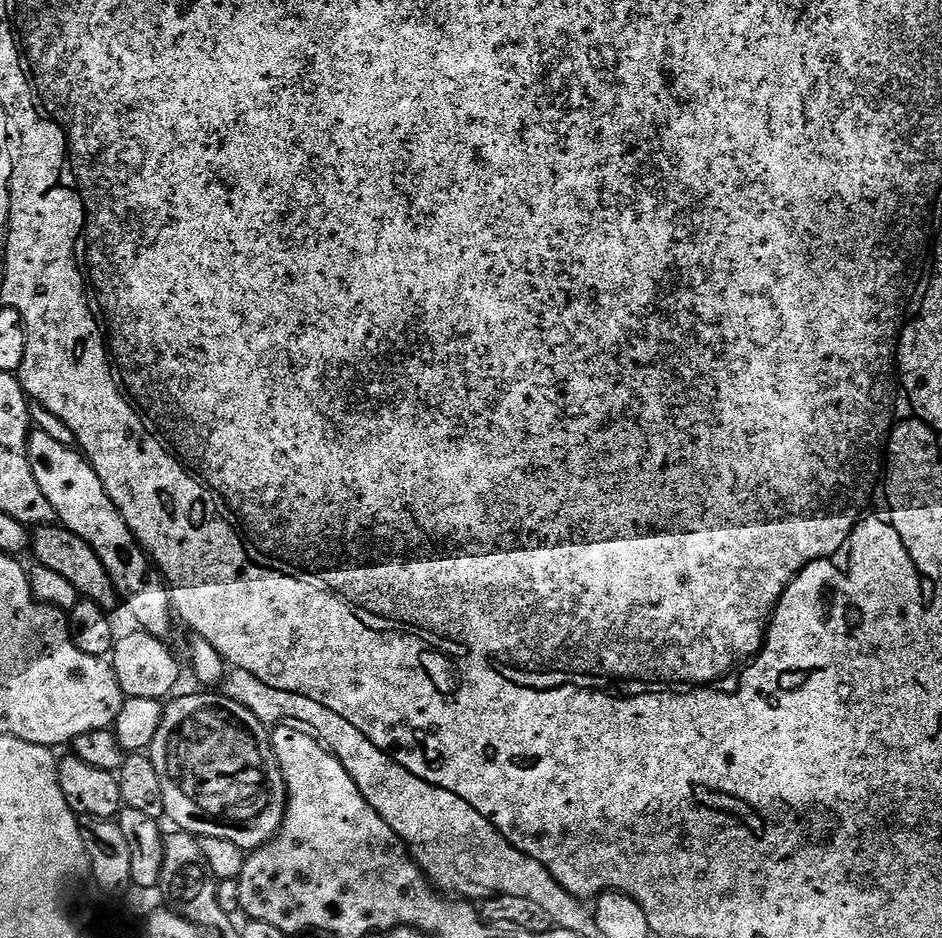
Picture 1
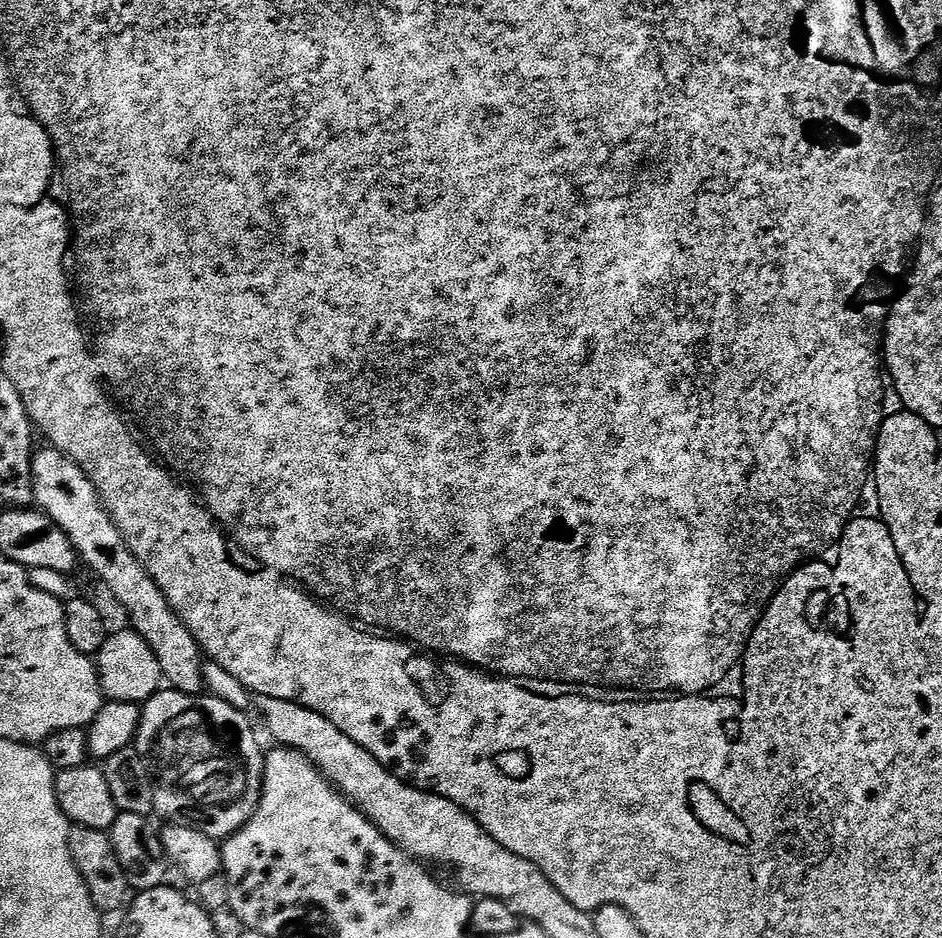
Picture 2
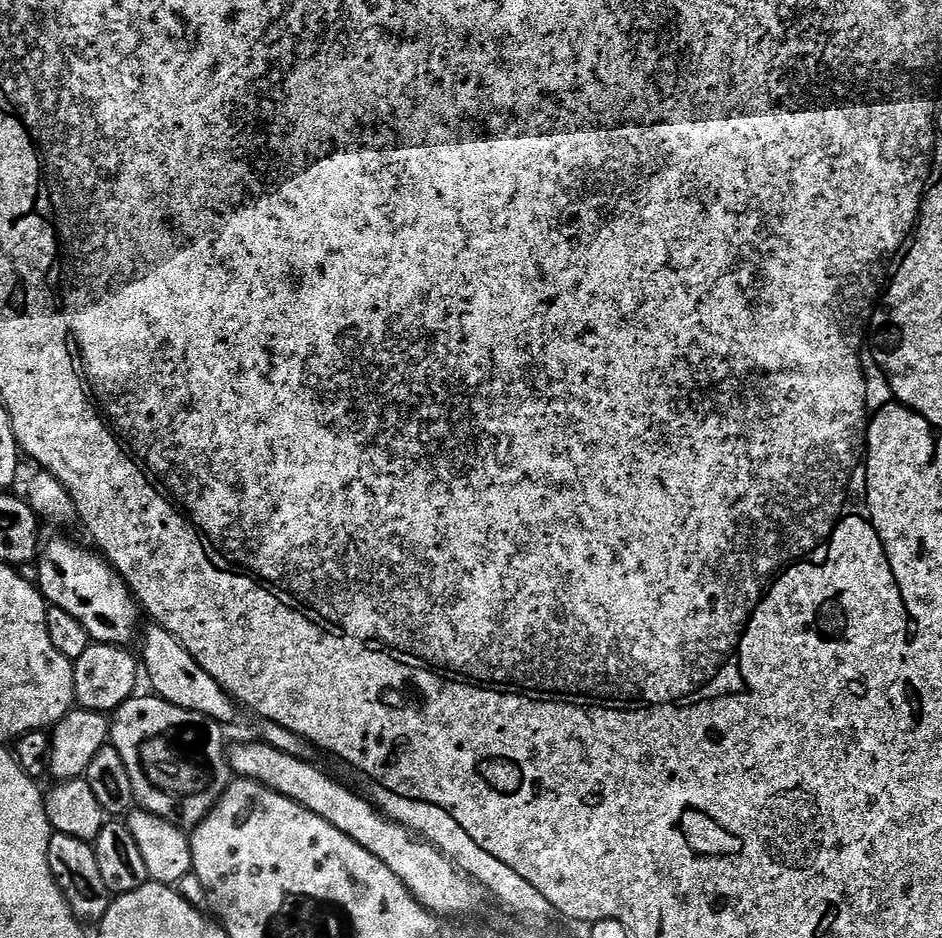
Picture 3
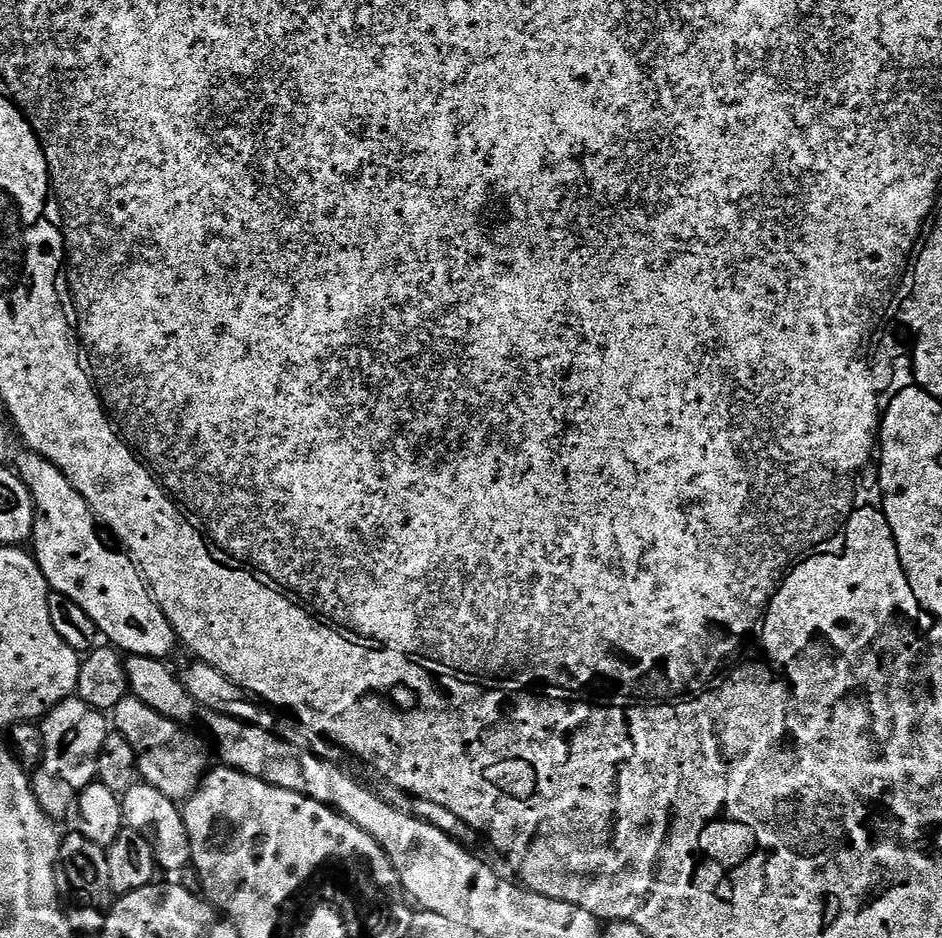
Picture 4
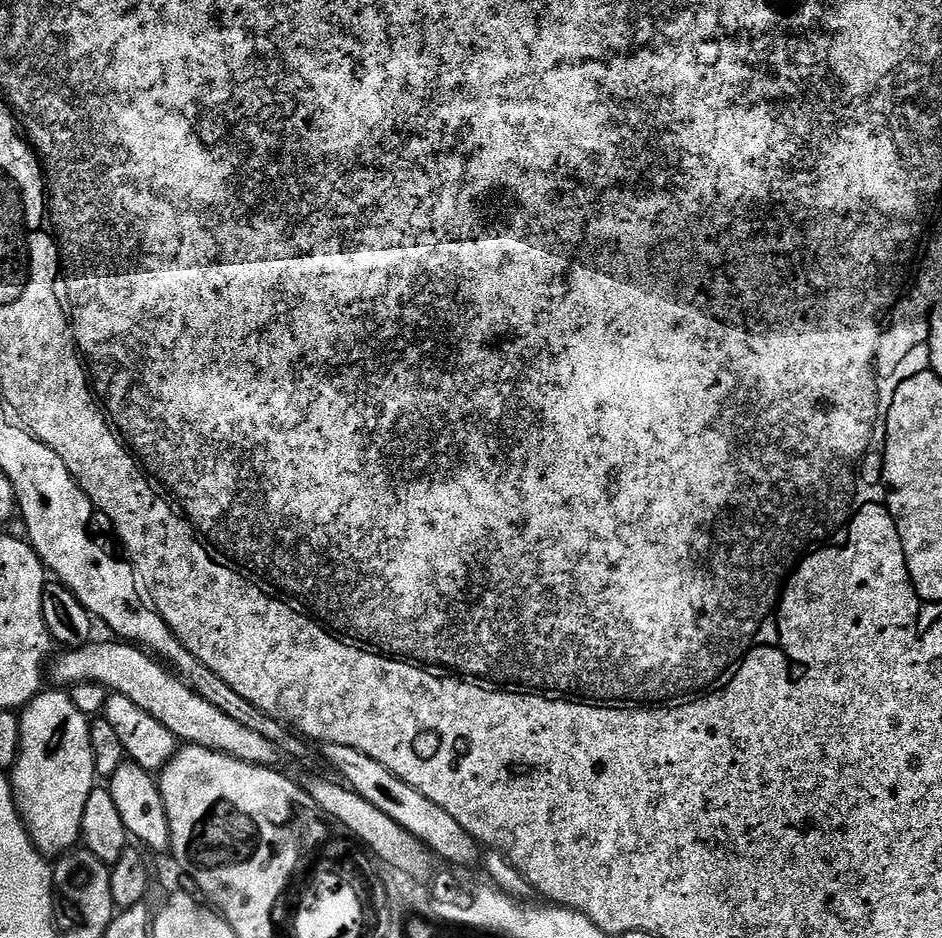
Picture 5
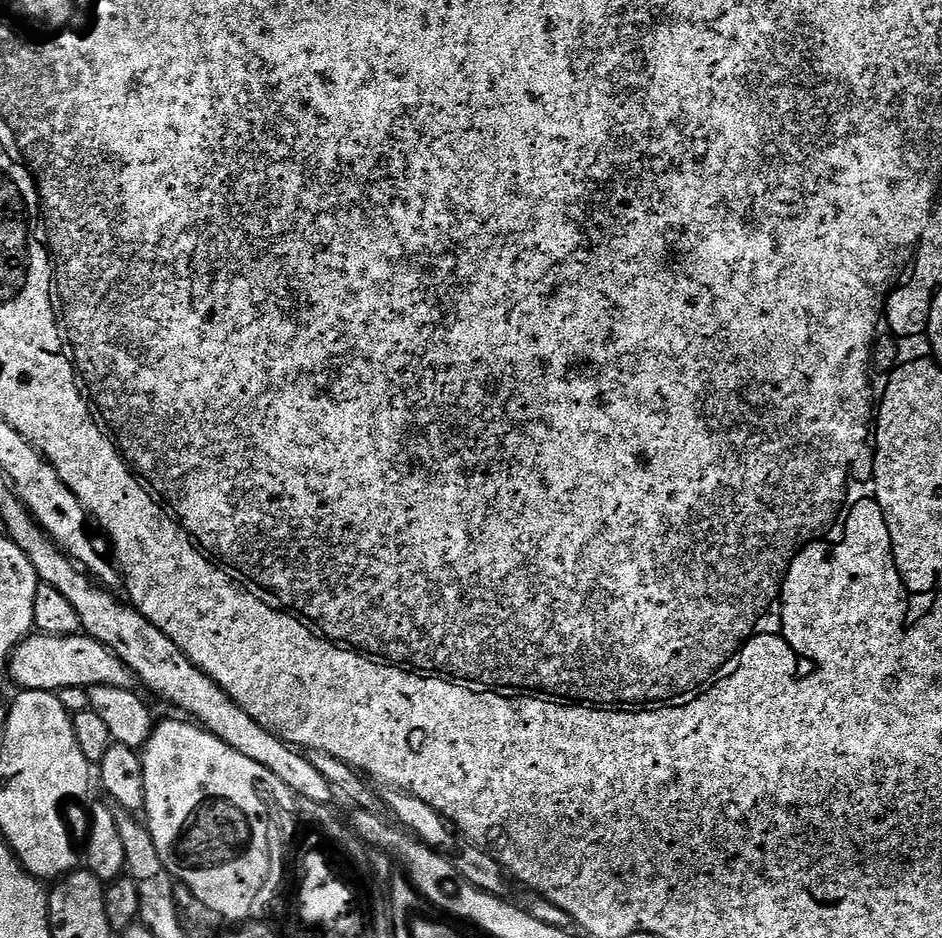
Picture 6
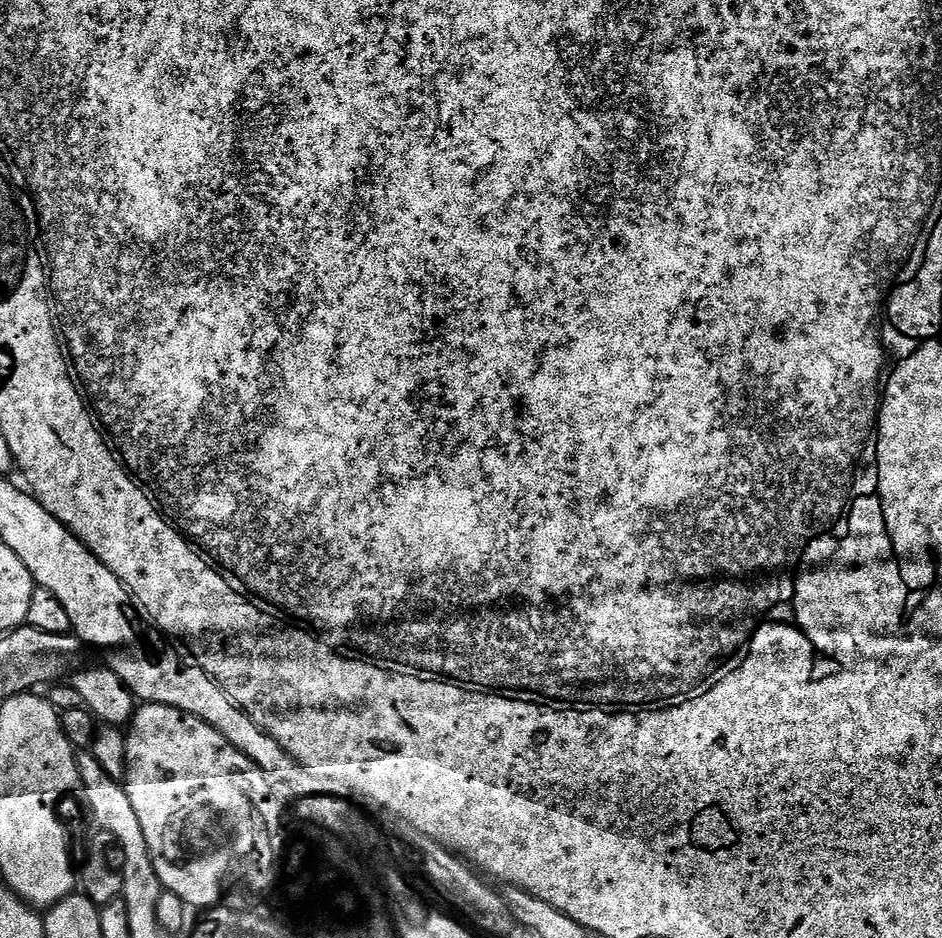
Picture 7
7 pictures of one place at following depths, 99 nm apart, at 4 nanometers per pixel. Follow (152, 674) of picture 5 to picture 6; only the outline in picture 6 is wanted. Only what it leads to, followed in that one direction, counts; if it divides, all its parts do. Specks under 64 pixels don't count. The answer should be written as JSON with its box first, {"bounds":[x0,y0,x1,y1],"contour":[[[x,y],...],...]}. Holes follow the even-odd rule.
{"bounds":[8,634,138,693],"contour":[[[33,634],[25,638],[19,646],[12,651],[8,662],[8,676],[17,684],[17,689],[27,690],[30,692],[54,692],[58,693],[63,688],[78,687],[91,690],[109,684],[115,688],[137,687],[138,681],[136,675],[129,670],[102,642],[98,642],[92,636],[87,634],[77,634],[74,636],[45,636],[43,634]]]}

